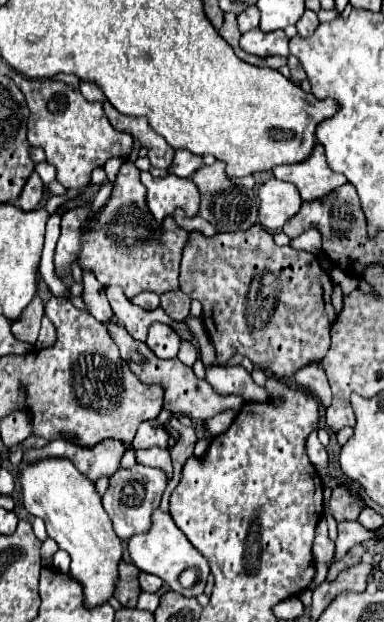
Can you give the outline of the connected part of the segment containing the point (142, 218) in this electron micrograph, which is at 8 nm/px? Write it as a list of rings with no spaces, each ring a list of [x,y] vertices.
[[[134,161],[122,163],[108,205],[92,215],[98,219],[92,233],[80,231],[82,223],[90,223],[88,211],[90,205],[66,211],[62,215],[62,233],[54,255],[56,273],[60,277],[68,275],[72,261],[78,259],[82,269],[92,269],[104,287],[120,285],[128,299],[144,291],[162,295],[166,291],[178,289],[178,267],[182,251],[188,243],[188,231],[178,227],[172,217],[166,217],[162,223],[162,237],[158,237],[158,225],[154,225],[154,217],[146,213],[146,189],[142,189],[140,171],[136,169]]]

